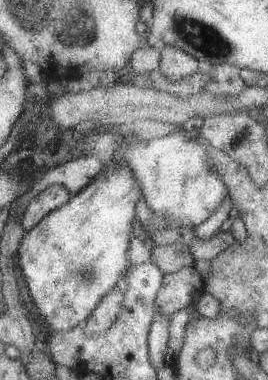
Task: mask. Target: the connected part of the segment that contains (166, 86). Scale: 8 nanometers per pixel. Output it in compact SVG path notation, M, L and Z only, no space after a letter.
M203 62L197 73L188 75L181 81L172 82L164 76L153 79L153 83L149 83L149 85L153 85L157 89L163 89L163 91L171 91L176 96L187 99L203 92L204 87L211 81L211 78L212 65Z

